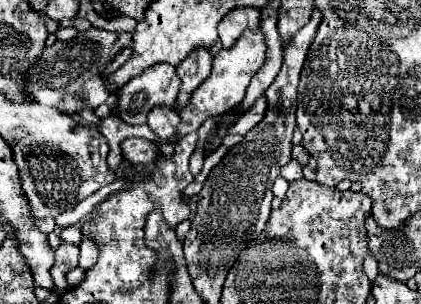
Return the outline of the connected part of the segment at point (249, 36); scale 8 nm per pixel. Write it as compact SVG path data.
M261 29L257 31L245 31L231 49L221 49L215 59L213 59L213 69L211 69L211 75L199 85L199 91L195 91L195 95L191 95L191 103L187 103L187 107L183 111L179 111L179 117L181 117L181 125L179 125L179 135L187 135L191 131L197 131L199 125L213 117L221 117L225 115L227 111L235 109L243 97L245 97L245 89L251 81L251 77L259 71L261 63L265 61L265 35Z

